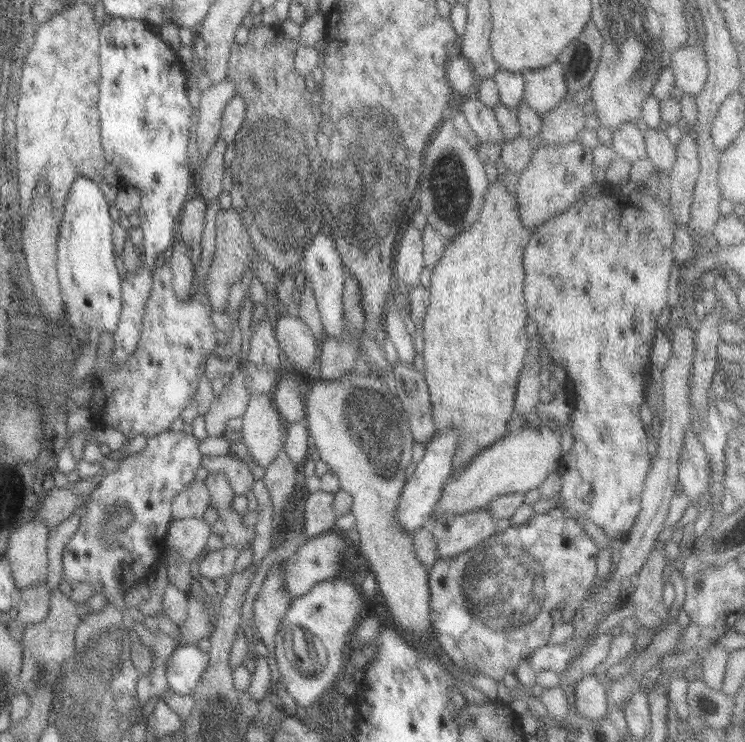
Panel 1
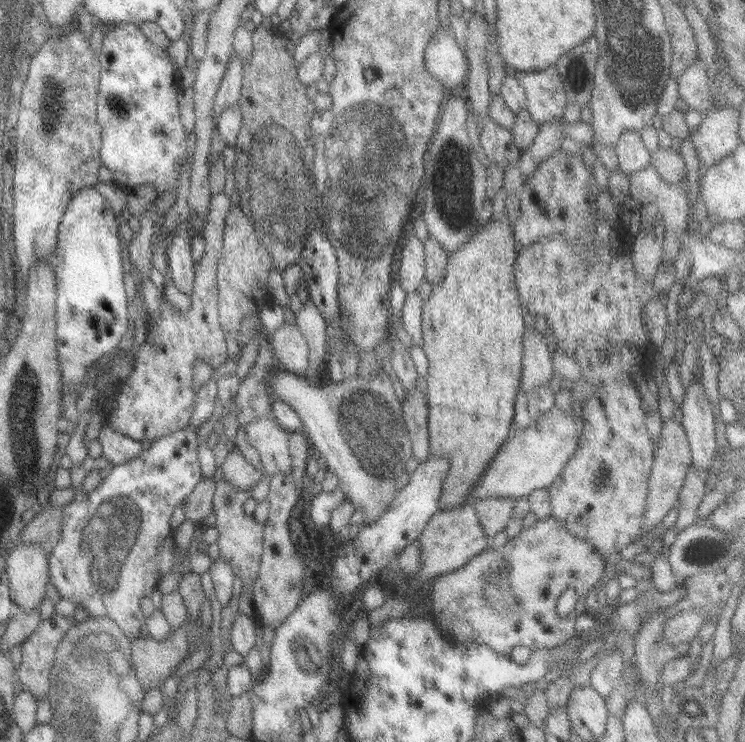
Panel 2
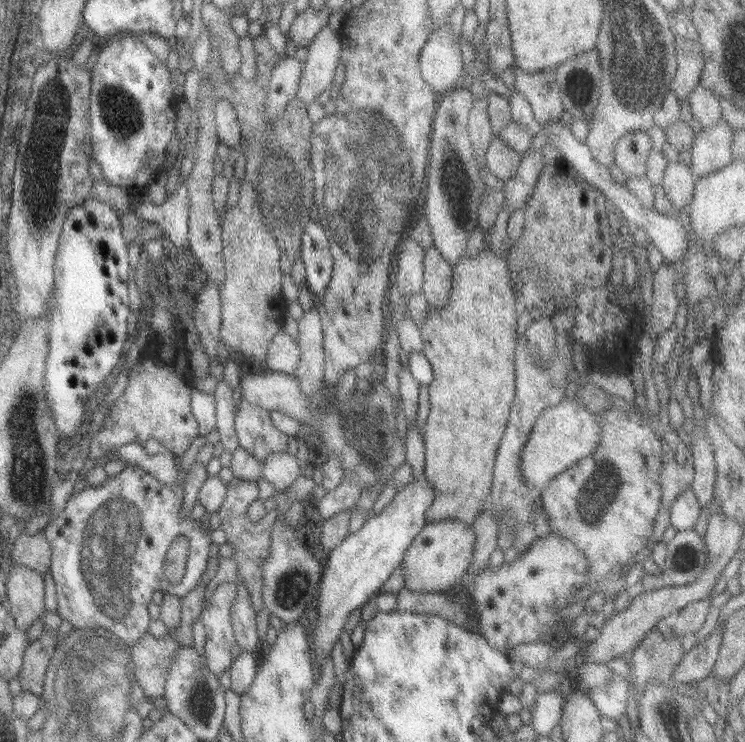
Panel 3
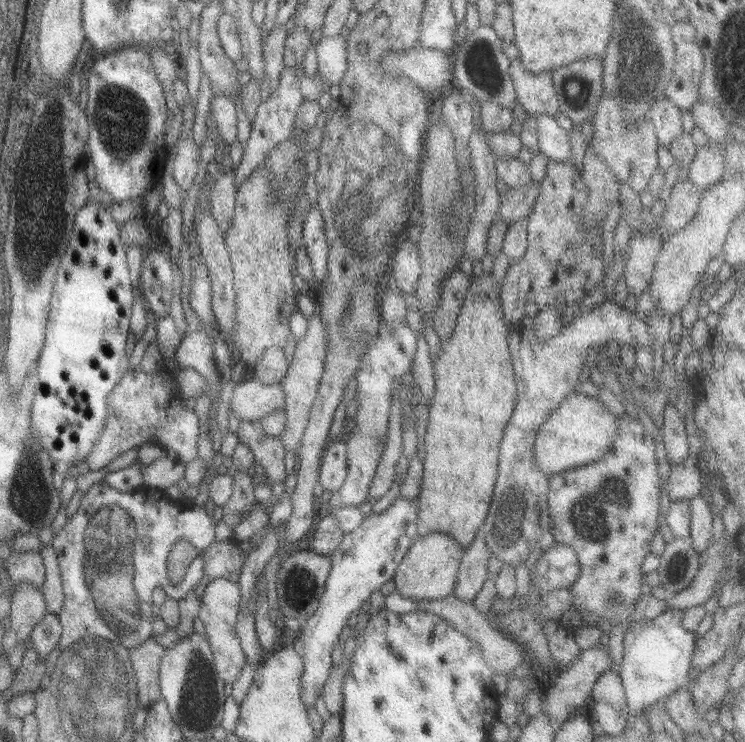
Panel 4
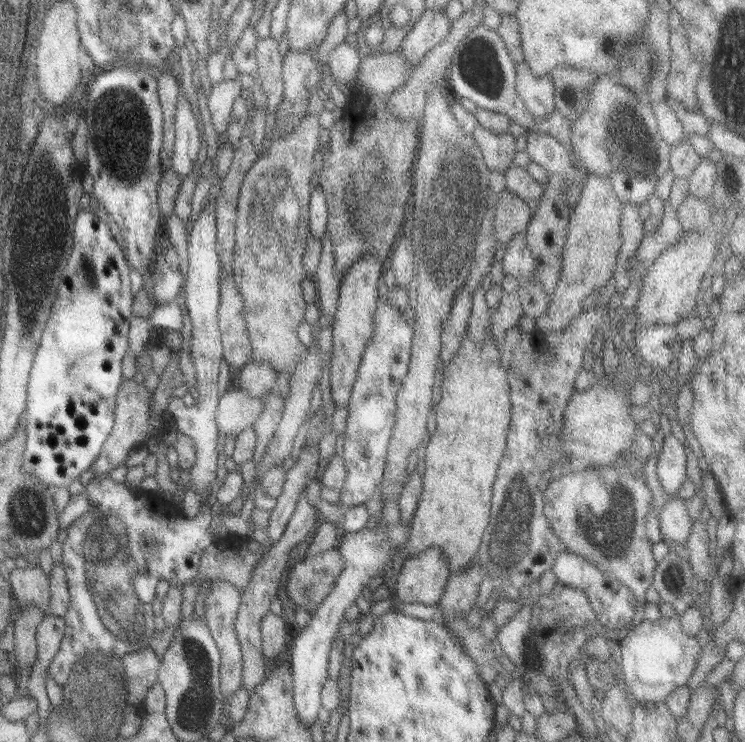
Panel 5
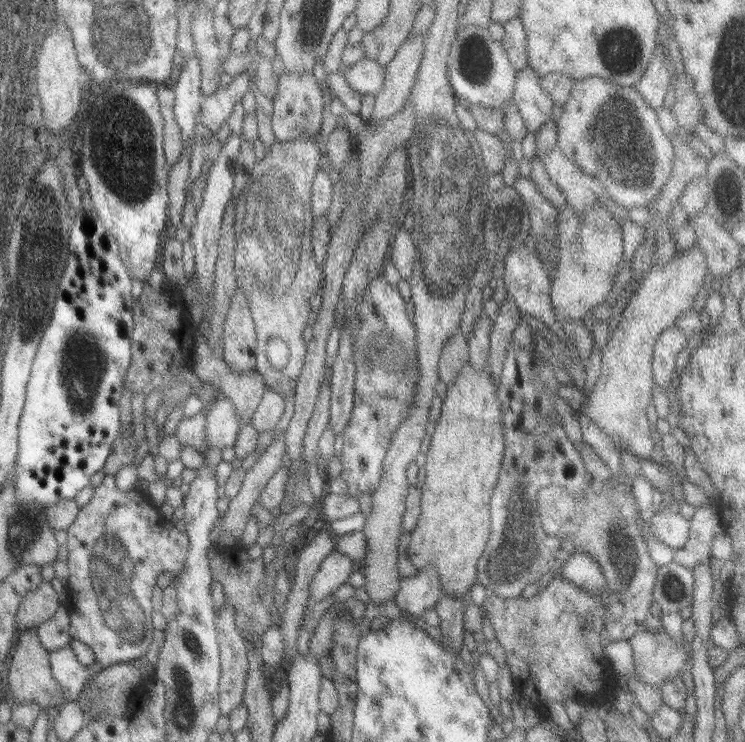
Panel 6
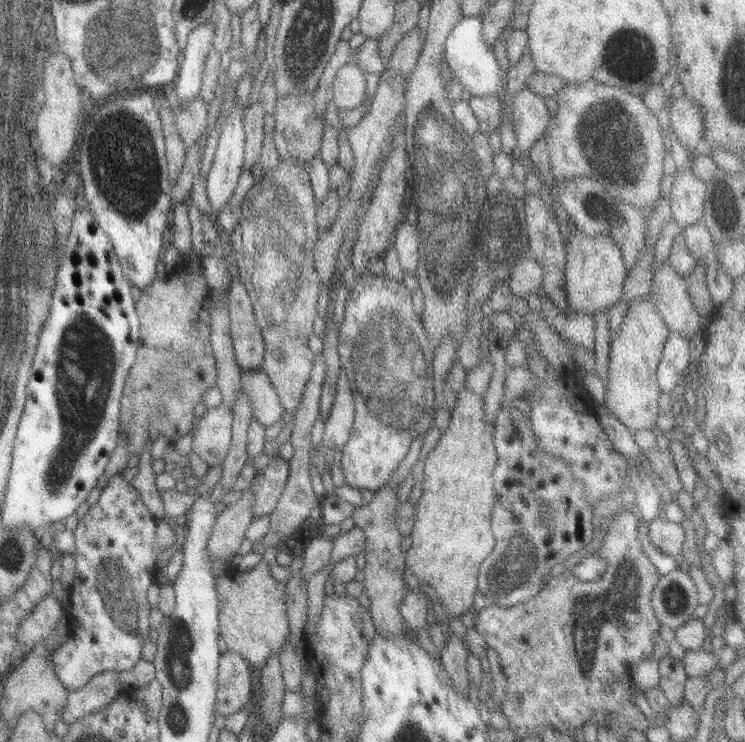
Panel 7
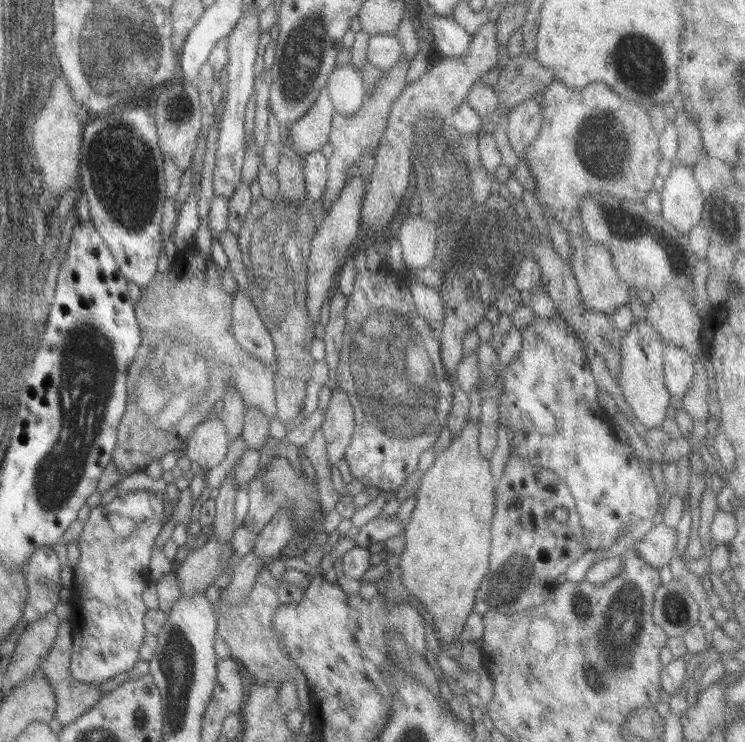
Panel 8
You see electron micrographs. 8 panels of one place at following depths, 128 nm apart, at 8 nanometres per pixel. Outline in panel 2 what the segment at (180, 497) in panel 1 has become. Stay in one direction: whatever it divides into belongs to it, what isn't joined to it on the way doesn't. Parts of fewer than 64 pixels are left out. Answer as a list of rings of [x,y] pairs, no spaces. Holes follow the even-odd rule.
[[[203,478],[195,484],[191,492],[182,500],[183,516],[186,520],[197,522],[212,512],[214,482]]]

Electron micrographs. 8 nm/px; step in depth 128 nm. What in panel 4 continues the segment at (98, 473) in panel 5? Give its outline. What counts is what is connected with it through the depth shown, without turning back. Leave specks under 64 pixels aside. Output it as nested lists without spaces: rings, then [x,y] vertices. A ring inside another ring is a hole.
[[[139,368],[123,369],[118,384],[107,396],[106,416],[99,437],[92,443],[91,451],[84,459],[89,470],[103,469],[127,450],[150,442],[171,452],[175,460],[183,464],[197,458],[199,418],[184,406],[175,380],[172,387],[163,374],[165,369],[158,369],[151,374],[143,373]]]

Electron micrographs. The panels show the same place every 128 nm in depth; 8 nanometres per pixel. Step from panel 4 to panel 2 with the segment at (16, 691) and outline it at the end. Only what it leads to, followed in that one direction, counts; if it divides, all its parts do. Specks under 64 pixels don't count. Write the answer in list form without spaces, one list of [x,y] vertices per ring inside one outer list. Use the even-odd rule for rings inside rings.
[[[54,612],[49,619],[41,620],[37,628],[21,643],[21,661],[18,668],[14,668],[15,677],[21,684],[22,691],[33,695],[40,705],[44,704],[48,695],[48,687],[50,686],[48,675],[51,674],[54,664],[55,648],[66,634],[66,630],[73,624],[72,616],[63,616]]]

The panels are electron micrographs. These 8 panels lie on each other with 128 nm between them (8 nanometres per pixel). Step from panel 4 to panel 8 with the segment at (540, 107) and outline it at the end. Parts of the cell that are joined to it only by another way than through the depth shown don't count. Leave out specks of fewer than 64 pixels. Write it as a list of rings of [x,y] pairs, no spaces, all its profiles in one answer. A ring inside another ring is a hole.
[[[533,97],[520,99],[519,103],[508,110],[505,137],[509,147],[520,158],[539,134],[539,128],[541,128],[541,108]]]

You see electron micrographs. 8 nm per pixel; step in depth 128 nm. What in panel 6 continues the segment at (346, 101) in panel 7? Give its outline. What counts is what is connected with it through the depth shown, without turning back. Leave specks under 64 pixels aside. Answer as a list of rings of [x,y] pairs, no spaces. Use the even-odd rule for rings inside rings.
[[[366,57],[357,60],[343,72],[345,82],[351,90],[361,95],[377,94],[384,80],[384,67]]]

